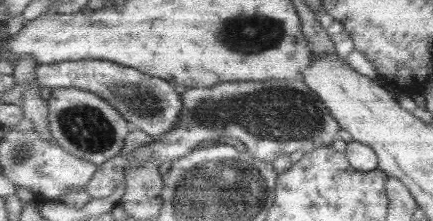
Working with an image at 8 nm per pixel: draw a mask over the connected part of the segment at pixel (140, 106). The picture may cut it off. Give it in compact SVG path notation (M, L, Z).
M63 61L57 65L39 65L37 85L41 89L81 89L91 91L109 101L133 129L145 131L149 137L161 137L171 133L181 123L181 113L185 109L183 95L173 89L173 83L161 77L151 77L139 69L123 67L111 61Z

